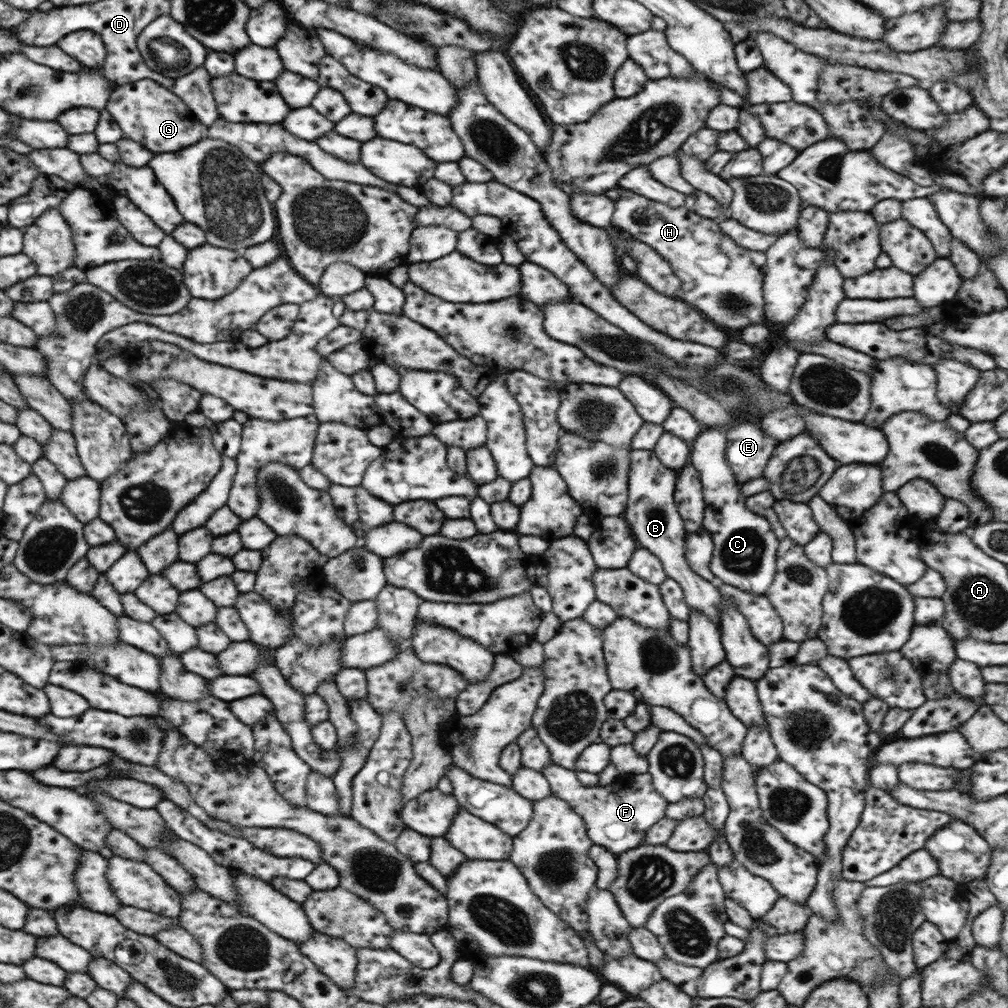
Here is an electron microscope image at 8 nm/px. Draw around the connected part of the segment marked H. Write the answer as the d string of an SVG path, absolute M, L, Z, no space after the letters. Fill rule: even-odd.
M620 185L615 186L615 189L619 192L619 194L621 194L622 197L618 197L615 202L615 209L611 218L612 226L619 228L619 230L625 231L627 234L630 234L636 241L640 241L648 246L651 246L658 254L660 254L660 256L662 256L662 258L664 258L664 260L666 260L666 262L672 267L674 274L680 279L680 289L678 289L675 294L676 299L690 304L690 306L694 307L696 310L700 310L702 314L706 314L706 318L710 318L712 322L716 322L716 324L720 324L720 326L726 326L726 328L730 328L730 330L742 330L742 328L746 328L747 326L750 326L750 324L760 324L760 320L762 320L762 324L764 324L765 302L763 297L762 282L764 281L765 263L767 262L765 252L748 250L744 247L738 246L738 244L736 244L730 236L725 235L722 232L719 221L704 218L703 216L688 210L685 205L674 207L668 206L663 202L656 202L642 196L641 194L636 194L631 190L621 187Z

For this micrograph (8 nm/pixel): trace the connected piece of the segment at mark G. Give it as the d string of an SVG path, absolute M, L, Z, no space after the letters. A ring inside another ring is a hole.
M149 79L116 86L105 109L119 124L125 137L142 144L154 154L176 152L198 143L202 138L198 134L200 124L194 120L195 116L186 103L168 89Z

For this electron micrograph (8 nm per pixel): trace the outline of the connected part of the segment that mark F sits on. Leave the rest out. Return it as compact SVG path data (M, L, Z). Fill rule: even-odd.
M553 763L548 764L541 773L549 782L553 794L568 802L572 810L582 816L593 844L604 846L616 856L642 845L647 830L665 817L666 807L669 806L669 802L654 790L651 774L648 773L642 773L638 778L628 778L622 788L610 783L608 788L584 788L575 770L567 770Z

